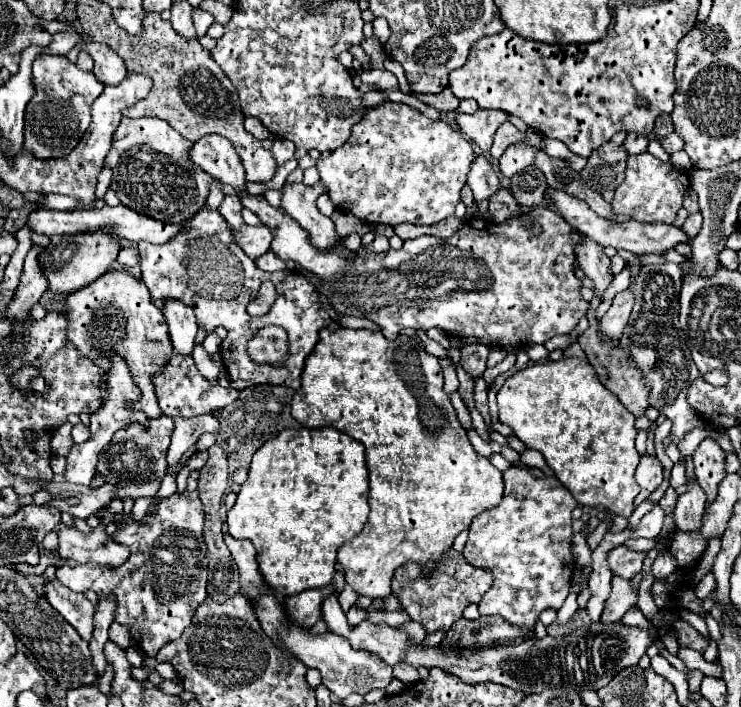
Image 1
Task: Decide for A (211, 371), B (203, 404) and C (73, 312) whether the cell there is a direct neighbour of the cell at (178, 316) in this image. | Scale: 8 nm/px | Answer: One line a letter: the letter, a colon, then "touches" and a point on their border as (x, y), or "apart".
A: touches (195, 342)
B: touches (182, 353)
C: touches (166, 322)

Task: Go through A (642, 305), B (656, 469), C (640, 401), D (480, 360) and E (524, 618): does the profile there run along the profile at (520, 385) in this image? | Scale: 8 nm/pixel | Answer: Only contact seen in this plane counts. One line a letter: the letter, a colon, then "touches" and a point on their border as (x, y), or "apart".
A: apart
B: touches (636, 481)
C: touches (609, 390)
D: apart
E: touches (567, 489)

